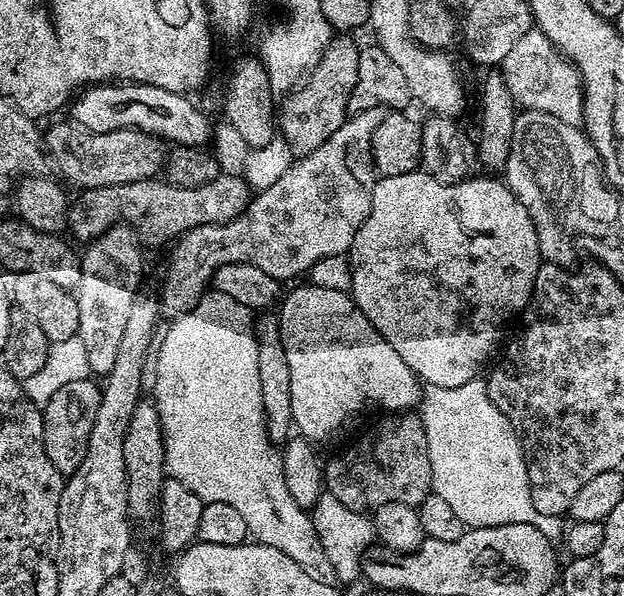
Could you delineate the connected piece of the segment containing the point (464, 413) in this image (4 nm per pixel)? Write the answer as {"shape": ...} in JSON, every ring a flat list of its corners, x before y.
{"shape":[[476,378,465,382,465,386,452,388,428,387,421,396,421,419,425,438,429,446,429,466,431,467,431,486,434,495,445,498,451,509,461,518,468,529,492,528,506,524,532,524,541,530,548,538,562,537,565,532,564,521,558,516,546,516,533,506,531,487,527,481,527,467,523,461,523,445,513,426,493,406,489,398,487,381]]}

